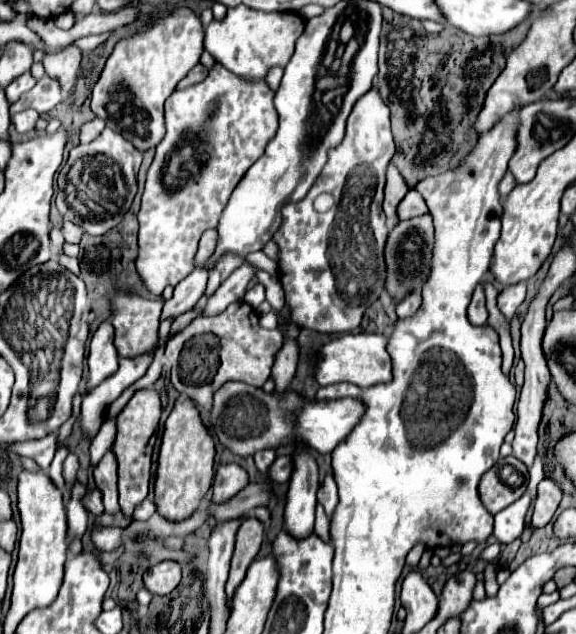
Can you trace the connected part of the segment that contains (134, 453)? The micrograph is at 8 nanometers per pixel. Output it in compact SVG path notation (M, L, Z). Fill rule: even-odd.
M138 389L128 405L116 417L116 439L112 443L112 453L118 461L118 489L120 489L120 507L126 517L134 515L134 509L148 497L150 491L150 467L152 451L156 443L156 431L162 415L160 397L154 389Z

